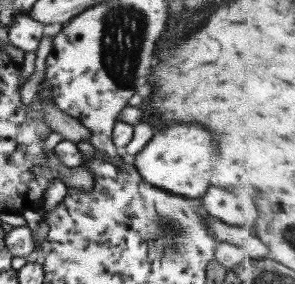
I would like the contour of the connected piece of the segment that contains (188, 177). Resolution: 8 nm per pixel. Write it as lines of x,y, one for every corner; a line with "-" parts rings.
167,126
155,132
133,157
129,158
143,184
185,198
201,198
209,188
209,168
215,142
201,126

